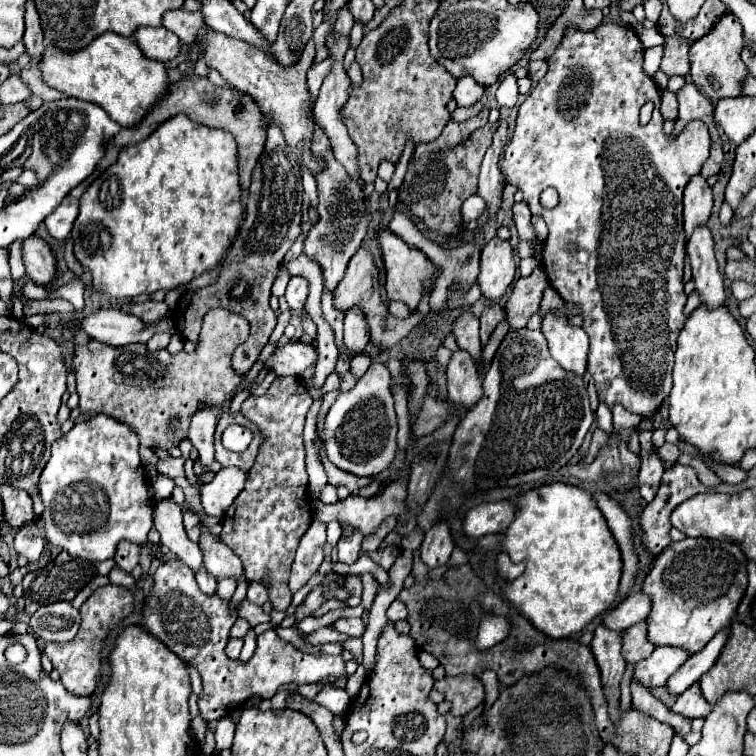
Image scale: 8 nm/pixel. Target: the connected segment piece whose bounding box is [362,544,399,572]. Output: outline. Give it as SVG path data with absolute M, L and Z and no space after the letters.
M388 545L383 549L382 552L364 552L362 554L370 556L370 558L383 567L387 572L391 568L392 564L396 560L397 556L399 555L399 551L396 549L396 545Z

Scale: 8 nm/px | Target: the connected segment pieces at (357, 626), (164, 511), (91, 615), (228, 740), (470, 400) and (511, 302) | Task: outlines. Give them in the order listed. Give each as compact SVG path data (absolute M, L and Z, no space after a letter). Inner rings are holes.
M340 618L334 622L334 628L346 636L362 636L364 634L364 622L360 618Z
M171 498L154 502L154 528L160 534L160 542L172 550L186 566L198 570L202 566L202 552L198 544L190 542L184 526L182 526L182 512L180 504L174 504Z
M114 584L102 586L96 592L92 592L92 596L82 604L80 608L82 624L80 624L80 632L76 634L76 638L64 644L46 642L44 654L52 660L54 668L60 672L60 682L68 688L68 692L78 694L78 696L88 696L98 688L100 666L102 666L100 654L106 642L106 636L124 616L130 616L132 612L134 612L134 596L130 590L122 586L114 586Z
M230 716L220 718L214 734L216 734L216 746L232 744L232 738L234 738L234 720Z
M458 350L452 354L446 376L448 376L448 398L452 402L462 404L464 408L472 408L482 398L482 380L468 352Z
M536 266L530 276L518 278L506 304L506 314L512 330L524 328L528 318L540 310L542 294L548 286L548 276L542 266Z

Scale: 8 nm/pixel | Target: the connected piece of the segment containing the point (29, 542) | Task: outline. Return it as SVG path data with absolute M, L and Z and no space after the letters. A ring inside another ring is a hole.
M24 524L22 528L18 528L16 538L14 538L14 548L18 554L24 554L30 562L36 562L44 550L44 538L42 538L38 526Z

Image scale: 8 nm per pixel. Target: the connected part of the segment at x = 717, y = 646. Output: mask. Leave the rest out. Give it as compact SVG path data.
M726 630L718 632L718 634L714 636L714 640L704 646L704 650L692 654L692 656L668 678L668 682L666 682L668 692L674 694L674 696L680 696L686 688L690 688L692 684L696 684L696 682L700 680L700 676L702 676L704 672L708 672L708 670L712 668L712 664L716 662L718 654L722 652L722 648L724 648L724 644L726 644L726 636L728 636Z

